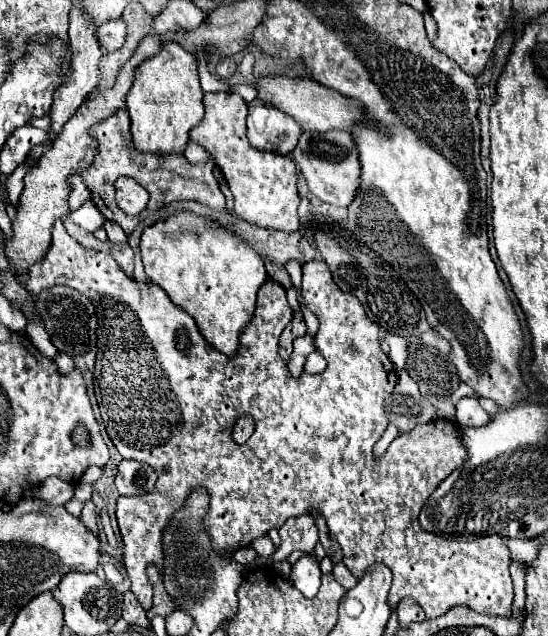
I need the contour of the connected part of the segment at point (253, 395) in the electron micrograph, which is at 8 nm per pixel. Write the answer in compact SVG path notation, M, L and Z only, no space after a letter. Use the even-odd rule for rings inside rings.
M55 221L51 233L53 241L45 259L21 273L17 283L27 291L31 301L35 301L39 291L45 291L47 287L65 285L81 291L95 303L99 315L95 395L107 435L125 459L145 461L159 475L153 493L120 496L115 510L123 537L123 567L131 579L131 591L145 609L151 609L153 599L147 567L155 565L159 575L163 575L165 567L163 531L167 531L171 515L183 507L183 501L187 501L191 491L201 487L211 497L209 511L203 517L203 531L207 531L213 549L223 559L231 559L237 549L249 547L253 539L265 537L271 529L279 529L289 517L317 513L325 518L331 537L341 545L343 563L357 579L361 579L375 563L383 563L391 569L393 583L387 599L391 611L397 609L397 603L403 597L413 597L423 607L427 619L441 617L455 605L465 605L483 615L511 615L511 551L501 535L487 535L477 541L453 541L427 533L419 525L419 511L427 497L451 471L467 461L461 427L451 419L435 419L409 433L401 433L395 439L395 465L389 465L385 457L373 455L373 445L389 425L385 401L397 385L397 371L389 357L375 347L379 341L379 327L367 317L355 295L343 293L335 285L323 259L303 265L303 301L319 319L319 331L313 341L329 365L319 375L301 375L295 379L279 357L279 335L291 321L291 307L285 289L279 283L267 279L259 289L255 315L239 337L241 349L237 355L227 357L201 337L193 317L175 307L161 287L153 283L139 285L121 271L109 253L83 249L69 237L63 221ZM309 399L315 399L317 411L311 411L313 407L305 403ZM241 415L253 417L255 431L247 443L237 445L231 439L231 433Z

